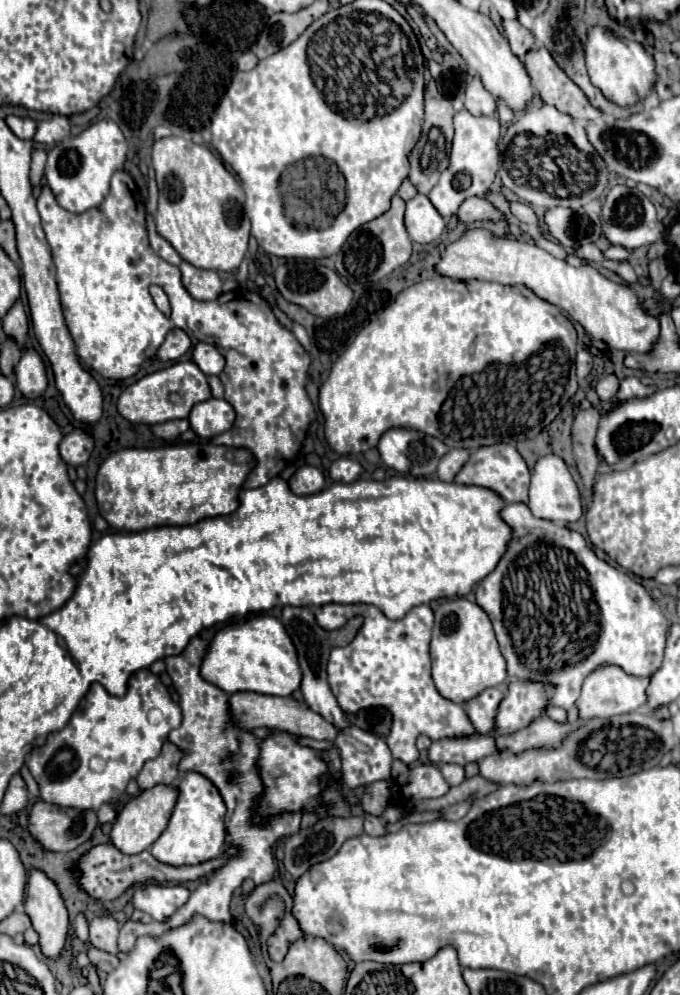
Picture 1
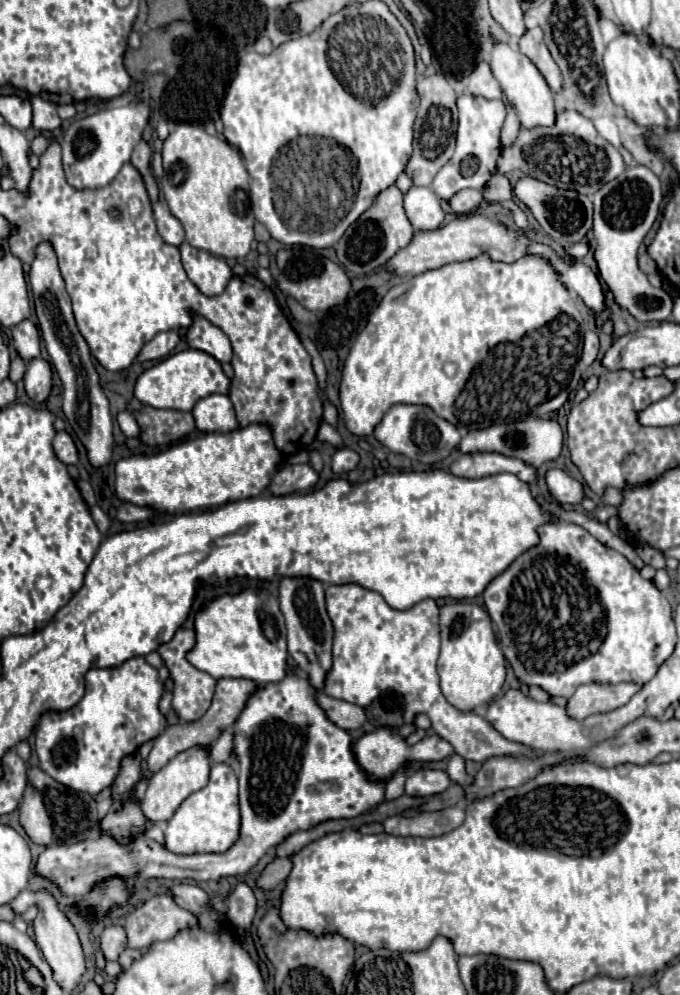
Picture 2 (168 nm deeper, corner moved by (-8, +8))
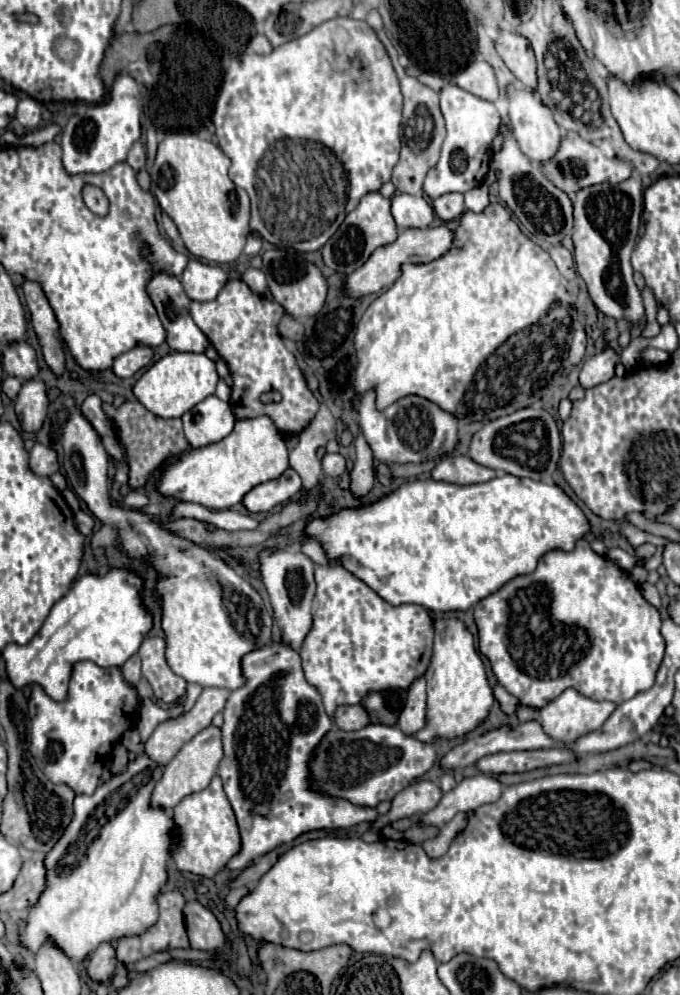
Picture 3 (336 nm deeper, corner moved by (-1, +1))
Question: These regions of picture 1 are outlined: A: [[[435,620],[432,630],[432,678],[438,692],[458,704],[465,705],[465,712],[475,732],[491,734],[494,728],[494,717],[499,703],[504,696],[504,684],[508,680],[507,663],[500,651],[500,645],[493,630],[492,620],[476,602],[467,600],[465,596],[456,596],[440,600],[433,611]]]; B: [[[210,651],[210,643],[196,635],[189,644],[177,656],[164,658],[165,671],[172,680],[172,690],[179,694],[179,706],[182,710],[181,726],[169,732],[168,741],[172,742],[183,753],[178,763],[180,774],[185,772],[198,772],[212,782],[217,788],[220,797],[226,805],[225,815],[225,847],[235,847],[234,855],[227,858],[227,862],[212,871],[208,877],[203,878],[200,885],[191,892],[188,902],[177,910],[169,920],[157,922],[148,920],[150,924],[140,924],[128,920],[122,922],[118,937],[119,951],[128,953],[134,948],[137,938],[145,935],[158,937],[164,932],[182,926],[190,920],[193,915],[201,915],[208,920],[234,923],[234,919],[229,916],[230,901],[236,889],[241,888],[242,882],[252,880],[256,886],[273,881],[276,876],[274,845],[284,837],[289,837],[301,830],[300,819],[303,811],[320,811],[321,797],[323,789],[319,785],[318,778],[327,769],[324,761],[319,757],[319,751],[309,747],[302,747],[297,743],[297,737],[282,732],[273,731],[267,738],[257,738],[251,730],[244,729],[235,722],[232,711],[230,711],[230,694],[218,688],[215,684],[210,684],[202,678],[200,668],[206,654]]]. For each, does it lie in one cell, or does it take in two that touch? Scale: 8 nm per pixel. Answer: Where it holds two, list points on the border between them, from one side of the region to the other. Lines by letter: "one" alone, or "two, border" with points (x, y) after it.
A: two, border (501, 688), (498, 686), (486, 687), (465, 704)
B: two, border (262, 739), (257, 765), (264, 788), (254, 819), (260, 822), (279, 811), (302, 811)

